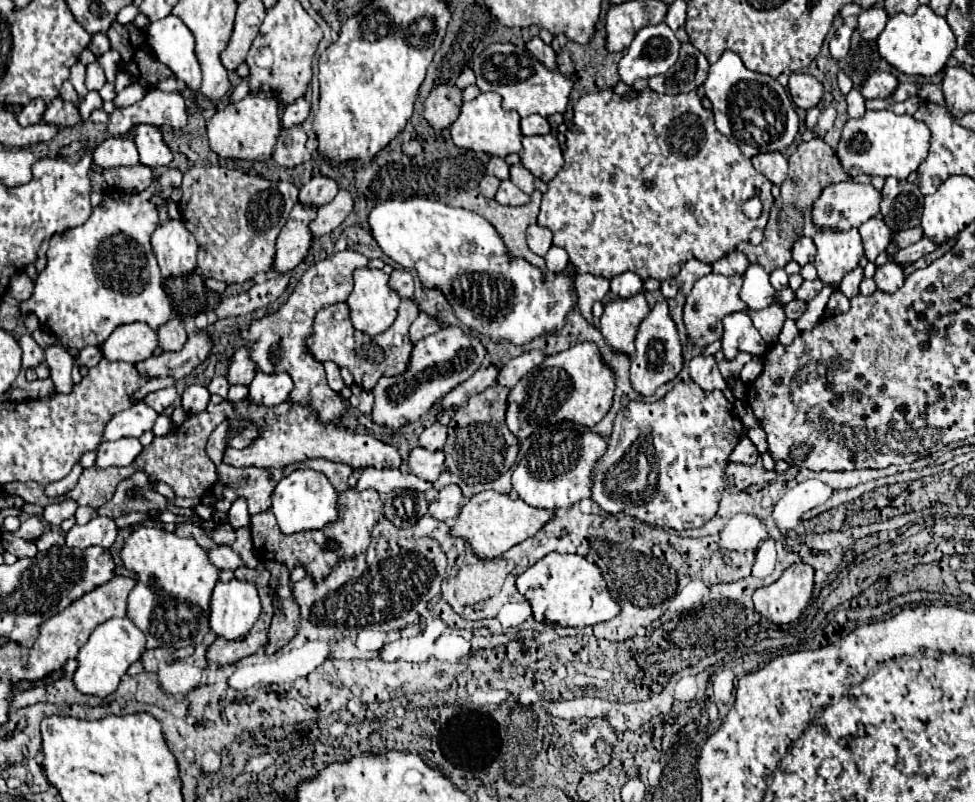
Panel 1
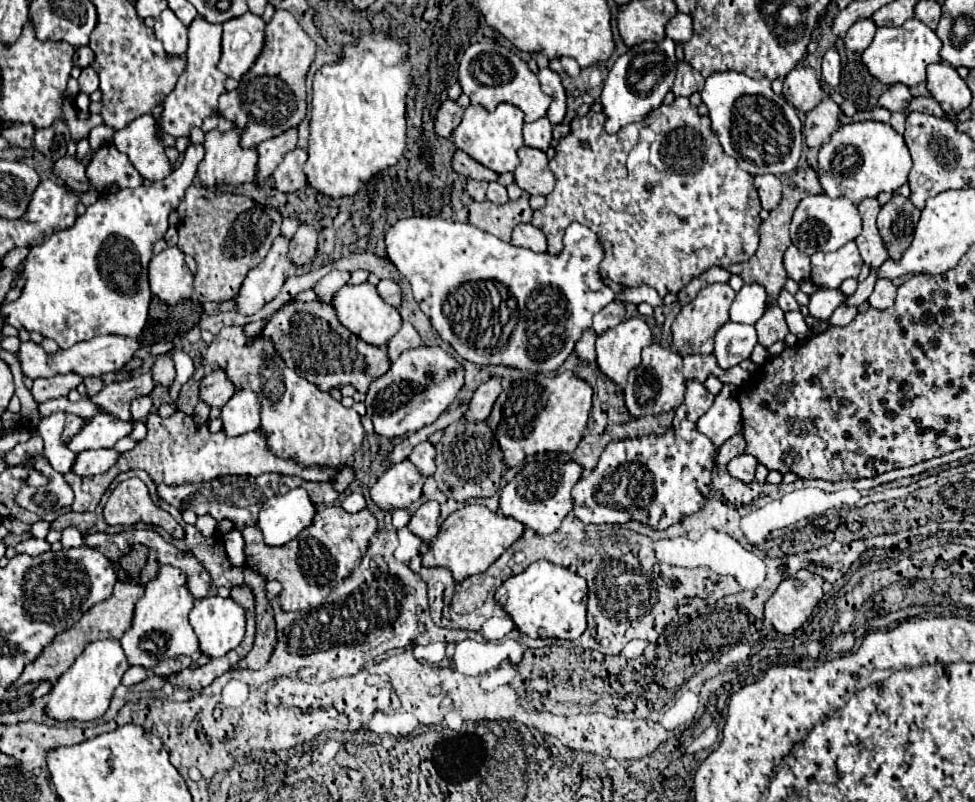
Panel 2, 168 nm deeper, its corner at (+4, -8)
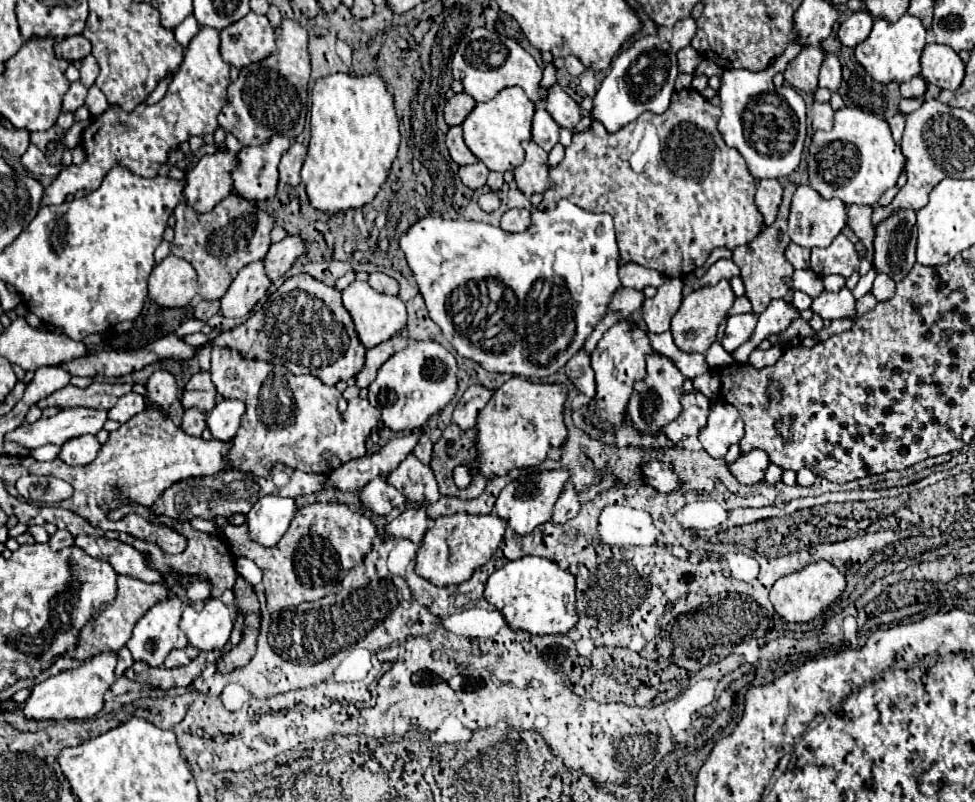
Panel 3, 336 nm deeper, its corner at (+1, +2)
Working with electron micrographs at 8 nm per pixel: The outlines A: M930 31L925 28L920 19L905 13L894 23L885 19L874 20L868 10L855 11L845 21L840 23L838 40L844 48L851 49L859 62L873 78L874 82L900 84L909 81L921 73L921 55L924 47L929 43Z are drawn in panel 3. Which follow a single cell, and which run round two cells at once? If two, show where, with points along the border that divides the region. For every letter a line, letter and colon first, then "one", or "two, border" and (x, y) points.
A: two, border (874, 20), (868, 35), (851, 49)

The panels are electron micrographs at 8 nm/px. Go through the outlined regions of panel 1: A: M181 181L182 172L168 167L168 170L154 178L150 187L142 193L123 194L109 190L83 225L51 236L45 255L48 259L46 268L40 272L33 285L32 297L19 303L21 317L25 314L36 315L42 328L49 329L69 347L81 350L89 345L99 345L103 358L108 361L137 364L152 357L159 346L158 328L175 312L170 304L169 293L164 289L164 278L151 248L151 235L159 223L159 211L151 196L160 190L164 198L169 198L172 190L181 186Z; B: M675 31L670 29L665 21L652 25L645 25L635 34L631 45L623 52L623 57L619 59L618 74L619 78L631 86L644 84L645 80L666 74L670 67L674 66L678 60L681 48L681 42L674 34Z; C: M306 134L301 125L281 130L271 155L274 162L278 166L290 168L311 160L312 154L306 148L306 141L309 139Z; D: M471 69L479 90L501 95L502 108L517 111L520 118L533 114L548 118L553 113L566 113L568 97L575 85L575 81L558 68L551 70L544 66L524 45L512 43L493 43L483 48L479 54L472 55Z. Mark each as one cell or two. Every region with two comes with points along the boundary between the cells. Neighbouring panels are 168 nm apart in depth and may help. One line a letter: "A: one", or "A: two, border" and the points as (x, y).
A: two, border (156, 330), (145, 322), (127, 322), (118, 326), (98, 344)
B: one
C: one
D: one

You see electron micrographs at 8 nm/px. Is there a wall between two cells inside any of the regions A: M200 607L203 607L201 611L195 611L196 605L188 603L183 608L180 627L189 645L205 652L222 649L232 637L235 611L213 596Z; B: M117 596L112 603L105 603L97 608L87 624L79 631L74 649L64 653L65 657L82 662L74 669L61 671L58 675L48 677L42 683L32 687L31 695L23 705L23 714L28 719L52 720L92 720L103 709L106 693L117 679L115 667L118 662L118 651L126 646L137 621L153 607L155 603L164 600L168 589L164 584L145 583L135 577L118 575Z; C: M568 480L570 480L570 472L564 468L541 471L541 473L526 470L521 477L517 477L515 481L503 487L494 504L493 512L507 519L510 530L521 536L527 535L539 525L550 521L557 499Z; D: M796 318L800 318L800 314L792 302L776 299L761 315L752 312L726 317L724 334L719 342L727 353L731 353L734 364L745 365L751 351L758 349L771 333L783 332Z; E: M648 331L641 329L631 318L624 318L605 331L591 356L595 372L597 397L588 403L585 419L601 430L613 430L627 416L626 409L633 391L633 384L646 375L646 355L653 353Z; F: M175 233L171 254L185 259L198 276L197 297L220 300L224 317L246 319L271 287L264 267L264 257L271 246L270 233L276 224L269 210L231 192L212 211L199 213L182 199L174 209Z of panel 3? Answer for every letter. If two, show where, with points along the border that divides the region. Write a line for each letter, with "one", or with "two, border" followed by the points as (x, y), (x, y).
A: one
B: two, border (117, 652), (105, 650), (82, 662)
C: one
D: two, border (758, 316), (750, 336), (731, 353)
E: one
F: two, border (263, 260), (255, 260), (245, 264), (236, 273), (220, 300)

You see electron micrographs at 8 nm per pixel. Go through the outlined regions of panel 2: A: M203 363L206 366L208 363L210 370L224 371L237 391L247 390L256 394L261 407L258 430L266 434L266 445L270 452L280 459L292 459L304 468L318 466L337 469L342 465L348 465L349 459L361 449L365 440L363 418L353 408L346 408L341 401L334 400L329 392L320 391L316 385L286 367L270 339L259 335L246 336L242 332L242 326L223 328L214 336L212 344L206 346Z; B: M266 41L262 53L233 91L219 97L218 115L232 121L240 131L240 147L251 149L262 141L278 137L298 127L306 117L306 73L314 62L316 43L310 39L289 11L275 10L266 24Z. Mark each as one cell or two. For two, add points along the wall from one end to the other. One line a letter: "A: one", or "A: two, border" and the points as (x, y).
A: one
B: one

